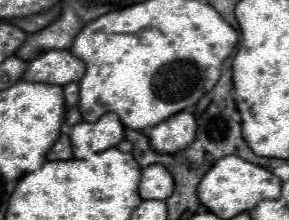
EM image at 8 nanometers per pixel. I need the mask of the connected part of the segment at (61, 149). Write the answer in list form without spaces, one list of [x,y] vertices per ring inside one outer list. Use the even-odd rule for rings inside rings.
[[[60,135],[58,137],[58,141],[52,145],[52,149],[48,151],[48,155],[46,155],[50,161],[54,161],[54,159],[72,159],[72,147],[70,147],[70,139],[68,139],[68,135]]]

